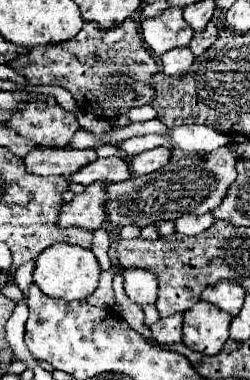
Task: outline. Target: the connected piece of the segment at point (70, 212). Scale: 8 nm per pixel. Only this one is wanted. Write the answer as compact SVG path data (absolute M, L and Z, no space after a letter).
M94 182L86 186L86 190L80 196L74 196L72 202L66 202L62 206L62 214L58 218L58 224L62 228L66 226L80 226L86 230L96 230L106 220L106 188L110 182Z

